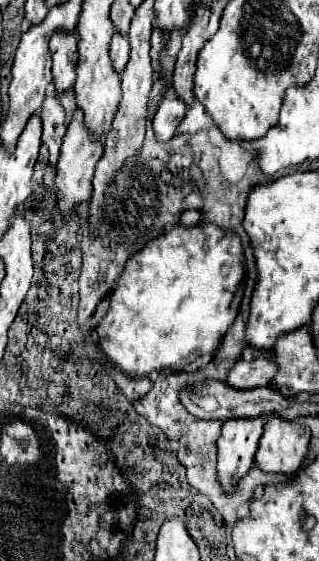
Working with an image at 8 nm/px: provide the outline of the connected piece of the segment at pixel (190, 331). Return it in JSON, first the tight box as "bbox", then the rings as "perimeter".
{"bbox":[95,223,245,377],"perimeter":[[[201,223],[201,227],[177,225],[169,233],[147,243],[147,247],[127,261],[123,277],[119,277],[111,293],[111,307],[95,329],[99,335],[99,347],[113,365],[131,377],[147,377],[153,371],[183,371],[197,357],[209,355],[219,347],[235,319],[237,303],[241,303],[245,289],[243,281],[245,257],[237,233],[215,227],[213,223]]]}

